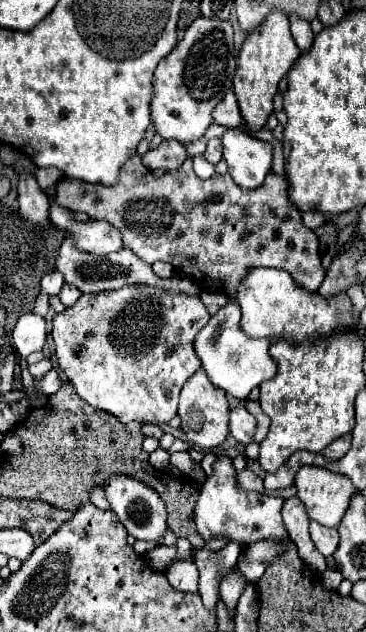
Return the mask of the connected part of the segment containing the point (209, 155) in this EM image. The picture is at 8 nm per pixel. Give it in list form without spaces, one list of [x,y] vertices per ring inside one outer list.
[[[213,137],[209,143],[207,143],[207,151],[203,153],[203,157],[209,161],[209,163],[219,163],[221,157],[223,157],[223,147],[221,147],[221,139]]]

